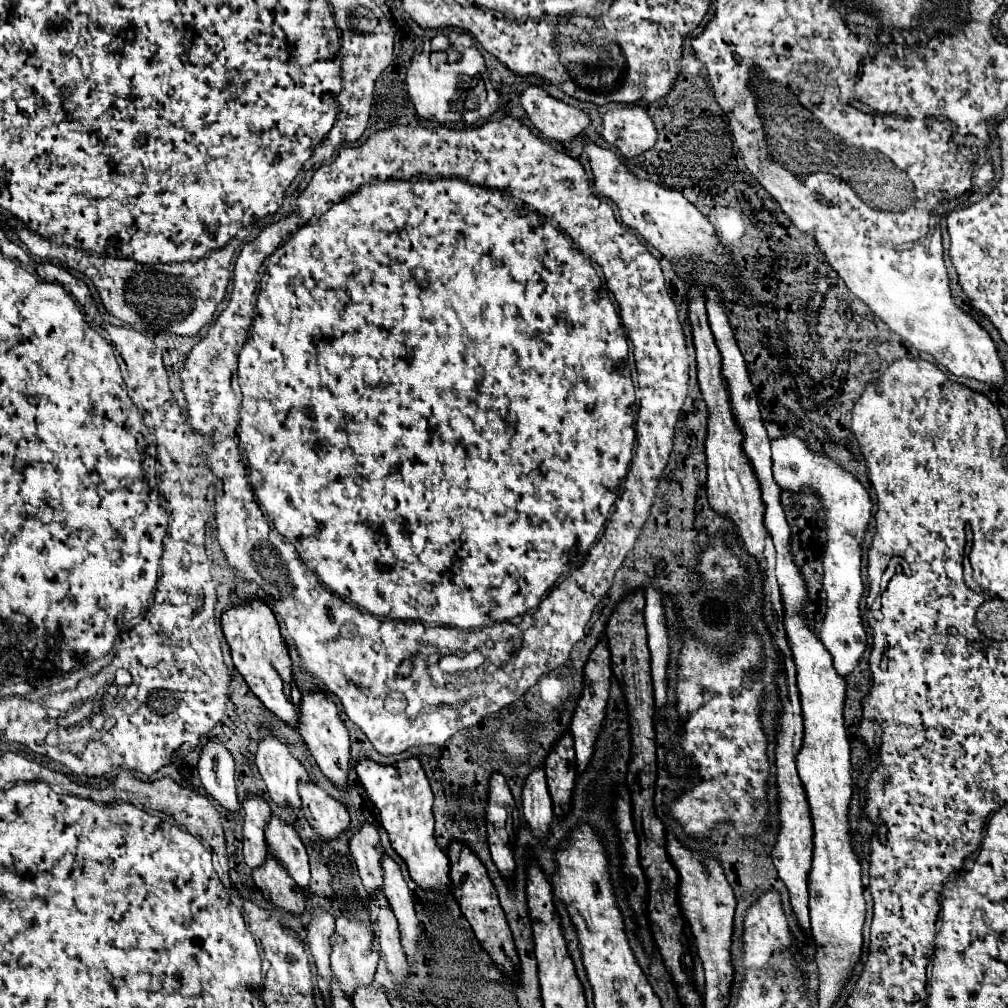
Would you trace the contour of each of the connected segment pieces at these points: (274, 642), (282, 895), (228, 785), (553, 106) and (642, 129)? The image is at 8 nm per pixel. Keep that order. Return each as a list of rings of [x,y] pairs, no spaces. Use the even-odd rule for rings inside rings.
[[[251,600],[245,606],[233,606],[229,608],[223,618],[223,636],[229,644],[233,664],[239,670],[239,674],[245,678],[251,692],[287,726],[293,730],[299,728],[299,704],[301,704],[301,692],[297,690],[293,678],[291,678],[291,658],[289,648],[279,632],[279,624],[271,612],[269,606],[265,606],[261,600]]]
[[[267,856],[265,864],[253,870],[253,878],[263,898],[275,908],[295,916],[305,912],[305,894],[297,888],[297,884],[293,884],[293,880],[289,880],[289,874],[281,868],[281,864],[277,864],[277,860],[273,860],[273,856]]]
[[[209,742],[201,752],[197,770],[203,788],[211,798],[215,798],[231,814],[241,810],[235,790],[235,762],[225,746]]]
[[[529,86],[521,94],[521,104],[533,126],[549,140],[573,140],[581,136],[591,124],[589,114],[561,100],[555,100],[539,86]]]
[[[641,106],[609,110],[603,116],[601,136],[613,144],[627,160],[641,156],[657,142],[653,120]]]

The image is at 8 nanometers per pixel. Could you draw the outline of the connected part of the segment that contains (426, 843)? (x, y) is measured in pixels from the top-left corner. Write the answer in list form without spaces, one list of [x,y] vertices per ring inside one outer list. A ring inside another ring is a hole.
[[[361,758],[355,764],[357,776],[367,790],[367,796],[379,810],[381,826],[387,830],[393,850],[405,860],[413,882],[423,890],[433,890],[441,896],[449,892],[449,858],[437,846],[433,832],[433,792],[417,758],[401,760],[393,766],[381,766]]]

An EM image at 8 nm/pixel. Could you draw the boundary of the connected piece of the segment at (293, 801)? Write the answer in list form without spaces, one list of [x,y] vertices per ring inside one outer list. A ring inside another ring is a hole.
[[[265,732],[265,738],[259,742],[255,762],[271,800],[279,806],[301,808],[297,786],[299,782],[309,782],[309,776],[287,746]]]

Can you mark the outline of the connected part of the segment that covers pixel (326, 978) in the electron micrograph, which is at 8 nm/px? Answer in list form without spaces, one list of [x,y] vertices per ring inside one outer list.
[[[315,908],[313,912],[313,920],[307,928],[307,942],[309,942],[309,950],[315,958],[317,964],[317,974],[319,974],[319,990],[323,994],[325,1000],[329,1000],[331,996],[331,968],[329,968],[329,956],[331,956],[331,934],[335,928],[335,920],[331,914],[327,914],[321,908]]]

